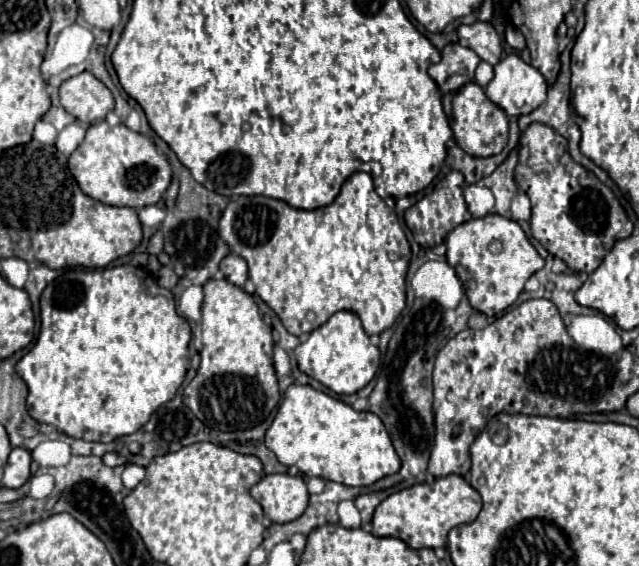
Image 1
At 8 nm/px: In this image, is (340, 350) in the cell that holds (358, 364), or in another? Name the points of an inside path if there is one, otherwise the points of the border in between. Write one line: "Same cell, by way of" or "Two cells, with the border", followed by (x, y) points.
Same cell, by way of (351, 353)

